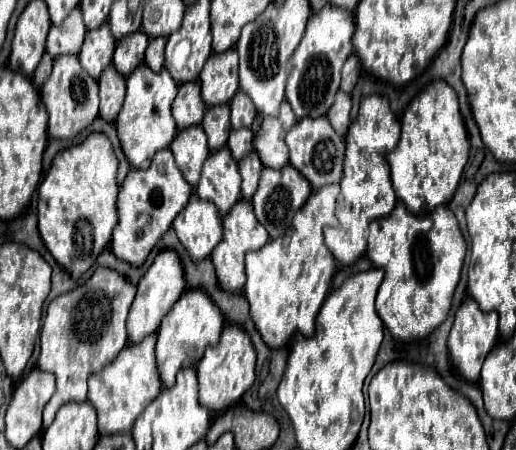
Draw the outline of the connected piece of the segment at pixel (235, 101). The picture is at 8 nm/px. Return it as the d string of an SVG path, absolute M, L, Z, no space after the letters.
M237 91L235 97L231 99L231 125L233 129L243 129L243 127L251 127L251 123L255 121L257 109L253 105L253 101L249 99L249 95L245 95L243 91Z

